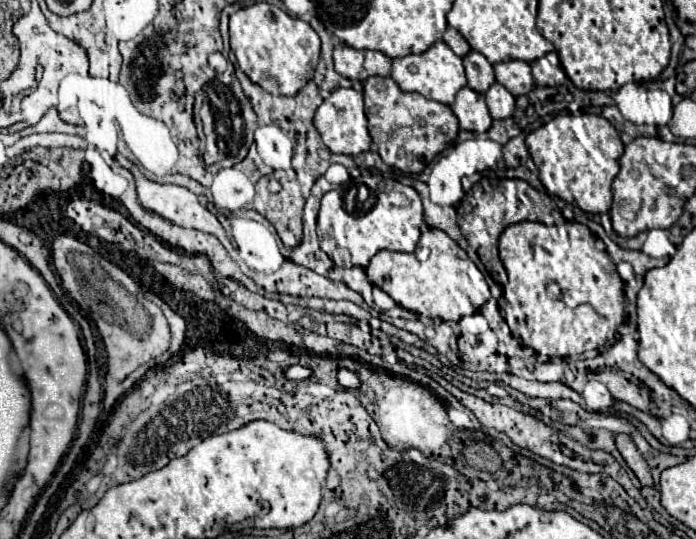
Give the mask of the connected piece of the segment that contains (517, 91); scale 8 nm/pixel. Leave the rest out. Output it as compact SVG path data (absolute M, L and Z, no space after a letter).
M509 60L509 62L499 62L493 68L495 68L497 82L503 84L515 98L527 94L535 86L531 76L531 66L527 62Z

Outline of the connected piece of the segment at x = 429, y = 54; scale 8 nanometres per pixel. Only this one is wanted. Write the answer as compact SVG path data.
M443 40L435 42L423 54L409 54L405 58L395 58L393 60L391 78L399 84L399 88L403 92L419 92L425 98L435 100L435 102L441 102L441 104L447 104L447 106L453 104L455 94L467 84L461 58L455 56L455 52Z

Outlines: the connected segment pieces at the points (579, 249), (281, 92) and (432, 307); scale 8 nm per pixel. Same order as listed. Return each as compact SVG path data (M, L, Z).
M519 222L507 226L499 238L499 258L507 270L509 282L517 282L515 294L523 312L517 314L519 338L525 346L549 358L567 358L583 354L585 350L601 348L613 340L625 316L623 280L619 278L609 254L597 246L597 237L585 224L565 222L561 226L545 226L541 222Z
M261 2L235 12L229 18L229 34L239 68L265 92L273 96L295 96L309 80L313 80L321 40L307 22L291 18L285 10Z
M429 228L421 234L415 251L410 254L389 250L377 252L369 262L367 278L405 310L453 322L475 314L491 298L483 274L467 258L465 250L461 250L457 242L453 242L445 232L435 228Z

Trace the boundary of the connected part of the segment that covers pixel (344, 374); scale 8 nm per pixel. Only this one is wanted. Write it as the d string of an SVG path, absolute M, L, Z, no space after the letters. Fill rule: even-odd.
M341 368L339 374L337 374L337 378L339 378L339 384L345 386L345 388L359 388L359 378L357 378L357 374L353 374L353 372L347 370L347 368Z

